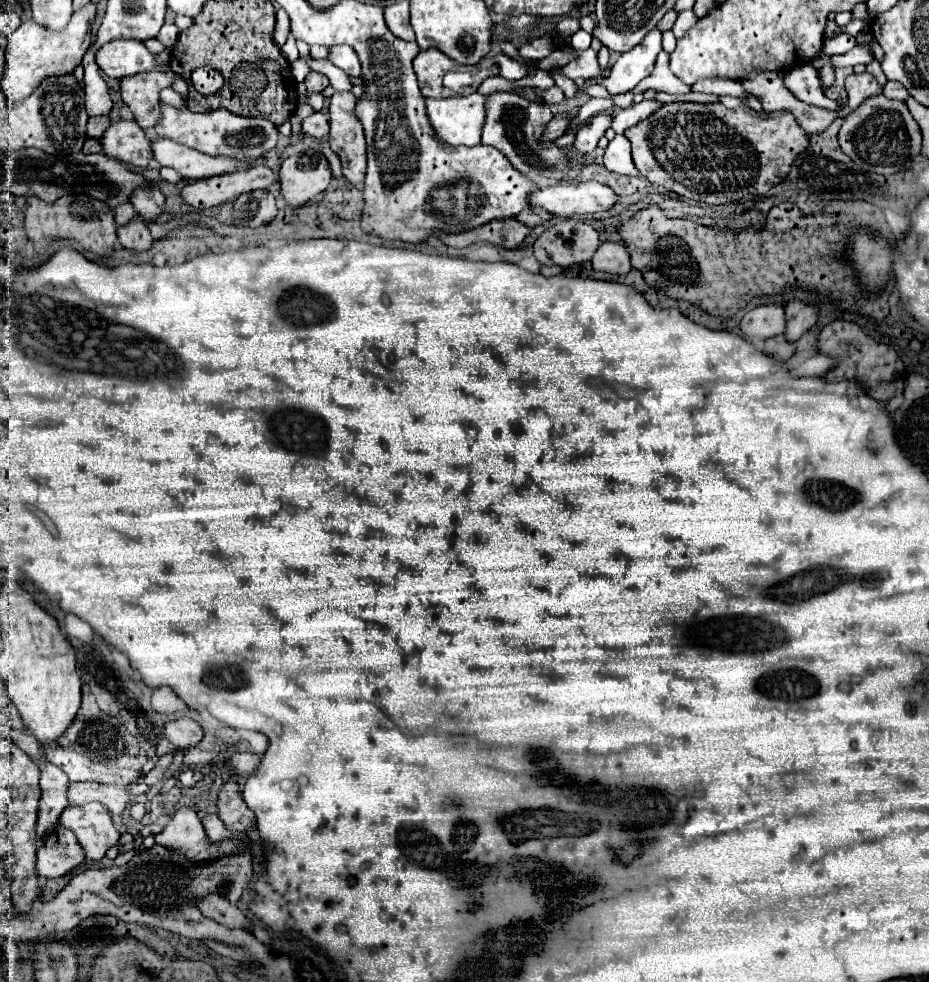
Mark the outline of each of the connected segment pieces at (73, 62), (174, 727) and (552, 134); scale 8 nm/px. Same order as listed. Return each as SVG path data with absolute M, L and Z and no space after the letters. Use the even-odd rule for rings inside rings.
M88 2L72 14L68 26L60 32L40 26L34 20L26 20L20 24L20 28L8 38L8 46L6 46L4 92L10 104L16 104L16 100L22 100L24 96L28 96L28 92L32 92L32 88L36 88L36 84L40 84L44 76L72 72L82 62L82 56L88 50L88 44L92 44L90 24L94 16L96 16L96 4Z
M178 718L164 724L164 736L178 748L190 748L202 740L202 728L192 718Z
M558 114L556 118L552 118L552 120L546 124L546 130L544 130L544 134L542 134L542 136L544 136L542 140L544 140L544 142L550 142L550 140L554 142L558 136L562 136L562 134L566 132L568 122L570 122L570 120L568 120L564 114Z

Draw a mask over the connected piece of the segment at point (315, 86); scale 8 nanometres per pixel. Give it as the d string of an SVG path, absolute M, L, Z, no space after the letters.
M308 72L304 84L306 84L308 92L322 92L328 86L328 78L320 72Z

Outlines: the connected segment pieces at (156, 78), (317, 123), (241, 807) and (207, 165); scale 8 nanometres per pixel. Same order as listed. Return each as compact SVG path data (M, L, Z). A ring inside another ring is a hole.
M150 70L150 72L140 72L134 76L126 76L122 78L120 84L120 92L122 92L122 100L130 106L136 122L142 128L154 126L158 116L158 92L166 86L172 84L174 74L172 72L158 72L158 70Z
M314 112L312 116L302 120L304 134L314 136L314 138L326 138L328 136L328 128L330 128L330 124L328 124L328 120L326 120L326 116L322 112Z
M230 778L218 794L218 816L232 832L246 832L254 820L254 812L244 804L234 778Z
M154 140L152 144L154 158L168 168L174 168L184 180L204 180L220 174L230 174L242 168L250 168L254 164L262 164L264 156L260 158L244 158L234 160L234 156L210 156L198 150L192 150L184 144L172 140Z

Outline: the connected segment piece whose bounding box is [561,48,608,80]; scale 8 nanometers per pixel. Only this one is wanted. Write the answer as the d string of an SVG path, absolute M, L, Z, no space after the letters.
M588 48L584 52L578 52L578 58L572 60L561 68L561 73L572 80L576 78L598 78L598 76L606 76L608 70L602 70L598 64L598 54Z

